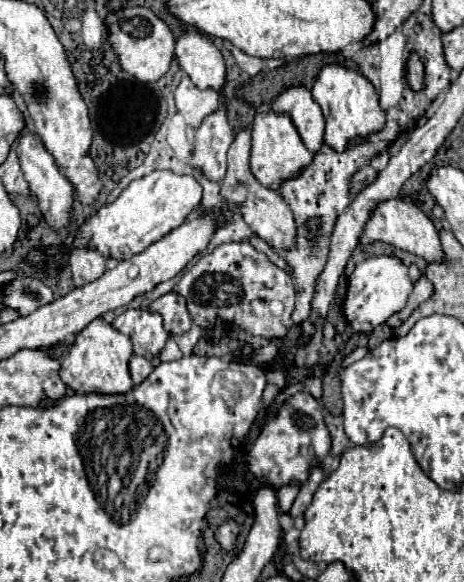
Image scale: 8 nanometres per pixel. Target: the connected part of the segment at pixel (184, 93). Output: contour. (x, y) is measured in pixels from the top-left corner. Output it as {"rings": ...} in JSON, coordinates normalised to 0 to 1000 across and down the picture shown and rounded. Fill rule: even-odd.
{"rings":[[[394,132],[377,153],[377,180],[381,191],[399,201],[403,215],[429,218],[438,201],[468,187],[472,160],[459,153],[433,156],[407,132]]]}

